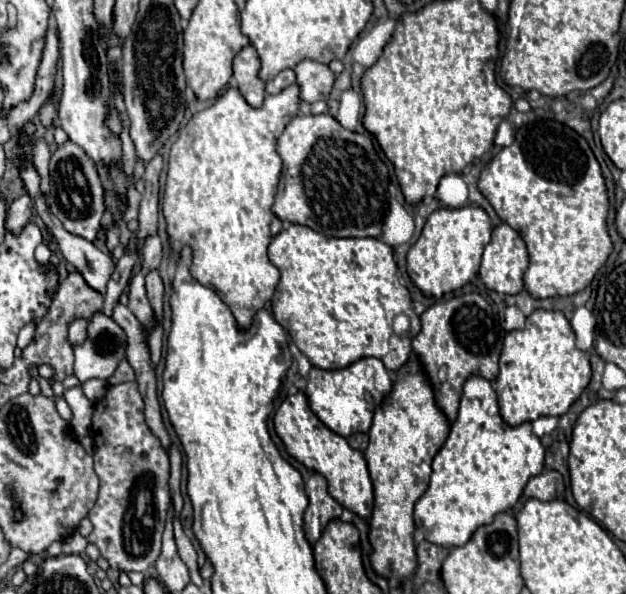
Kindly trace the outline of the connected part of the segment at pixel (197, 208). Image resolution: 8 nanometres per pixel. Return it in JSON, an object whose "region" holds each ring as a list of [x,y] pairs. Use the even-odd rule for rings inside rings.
{"region":[[[298,84],[284,88],[280,94],[268,94],[260,108],[252,108],[238,88],[228,88],[216,98],[212,106],[192,116],[192,120],[180,130],[180,136],[170,150],[162,208],[168,222],[168,236],[174,240],[176,252],[180,252],[186,244],[192,246],[192,276],[202,286],[214,288],[218,292],[218,296],[234,312],[234,318],[242,328],[250,326],[254,312],[258,312],[266,304],[266,300],[272,298],[274,288],[280,280],[278,268],[268,260],[268,244],[272,238],[270,222],[274,218],[274,212],[270,208],[274,204],[274,194],[282,172],[282,160],[276,152],[276,140],[286,124],[298,114],[298,106]]]}

